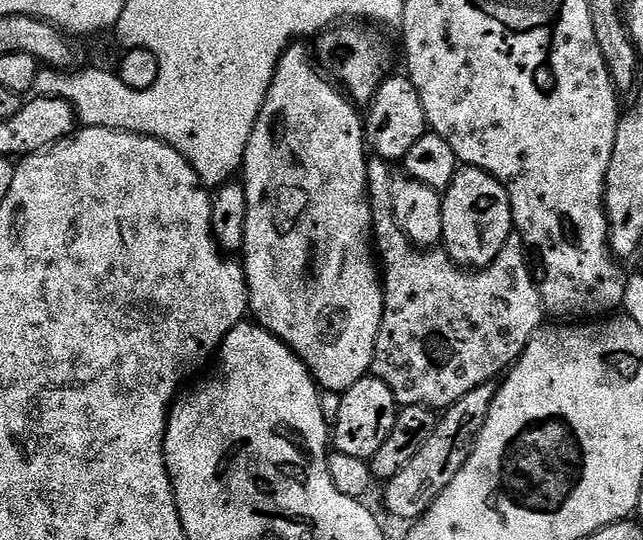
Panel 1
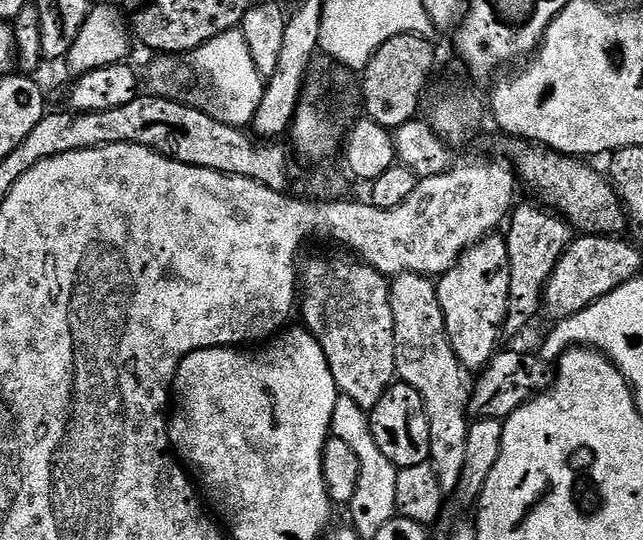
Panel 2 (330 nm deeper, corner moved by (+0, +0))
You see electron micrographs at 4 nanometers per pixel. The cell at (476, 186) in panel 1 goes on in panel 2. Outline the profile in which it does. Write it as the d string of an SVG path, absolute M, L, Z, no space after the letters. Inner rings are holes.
M493 234L471 244L456 260L456 264L445 272L438 280L436 297L442 306L446 334L450 338L450 346L460 360L461 366L469 373L479 373L489 364L498 351L496 343L502 340L504 319L508 313L508 295L510 294L510 258L508 257L508 241L503 235Z

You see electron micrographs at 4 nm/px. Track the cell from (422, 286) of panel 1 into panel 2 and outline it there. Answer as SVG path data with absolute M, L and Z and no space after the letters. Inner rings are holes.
M535 203L522 204L511 213L506 224L510 258L510 294L508 295L508 313L502 329L505 337L518 335L536 315L538 317L541 315L544 287L548 284L554 266L558 266L562 254L574 239L573 229L559 215Z

